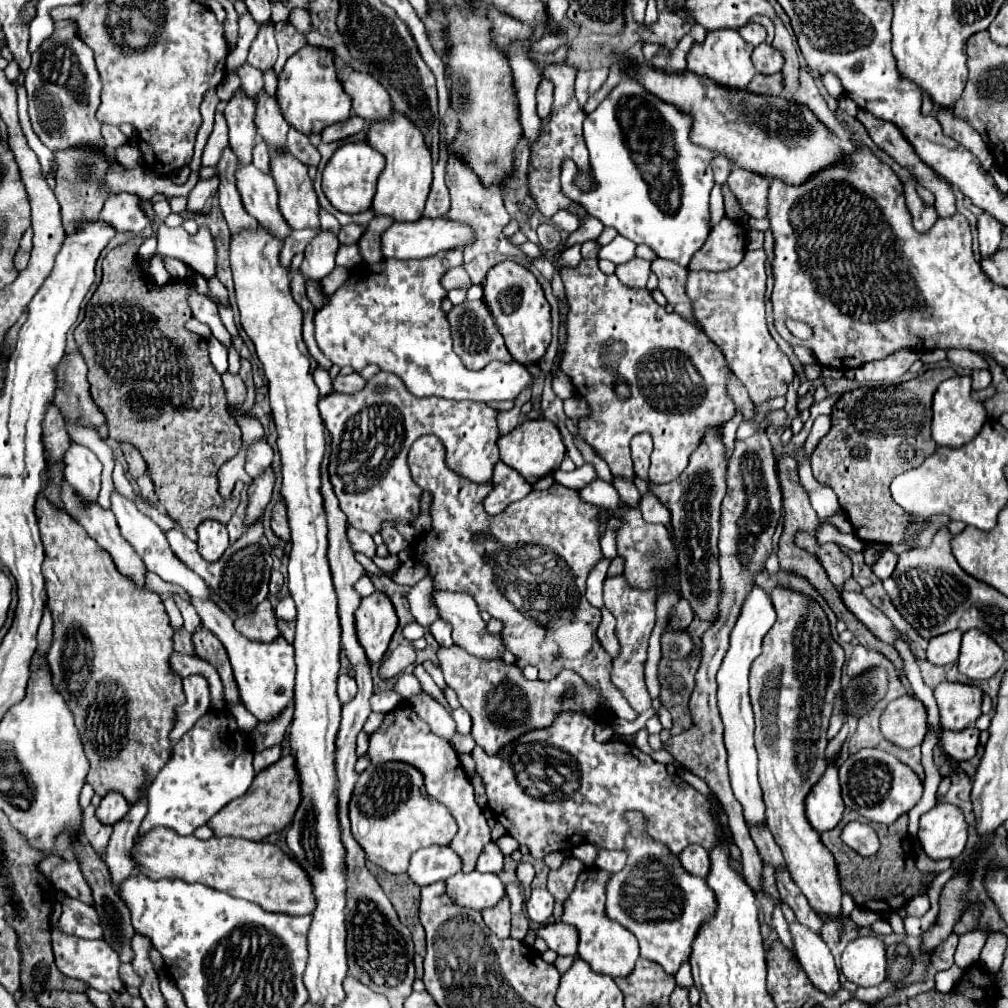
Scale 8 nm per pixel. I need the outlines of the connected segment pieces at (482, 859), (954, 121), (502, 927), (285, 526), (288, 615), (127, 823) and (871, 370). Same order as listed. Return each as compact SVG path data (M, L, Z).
M491 841L489 845L485 845L483 853L479 855L477 869L481 873L499 873L503 869L503 861L505 861L505 857L503 857L501 849L497 847L497 843Z
M951 111L937 113L937 119L939 119L941 127L943 127L943 133L947 137L955 139L965 149L969 149L981 161L981 167L985 171L989 171L995 165L995 159L991 157L991 151L987 149L987 145L983 145L981 135L975 129L971 129L971 125L965 125L963 121L959 121Z
M505 895L495 907L489 907L489 909L483 909L481 911L483 915L483 921L485 925L499 937L499 939L505 939L509 937L509 927L511 927L511 911L509 911L509 897Z
M277 503L273 507L273 519L271 519L271 529L273 533L283 539L283 541L291 541L291 529L289 529L289 519L287 519L287 509L283 503Z
M283 597L279 601L279 605L275 607L275 615L277 615L277 619L281 619L285 623L295 621L295 603L291 601L291 597Z
M143 795L141 801L129 809L129 815L123 821L119 821L119 825L113 827L113 835L107 845L107 853L105 853L105 863L109 867L113 885L117 889L135 871L131 847L135 843L135 835L139 831L139 823L145 817L145 813L147 813L147 799Z
M899 349L885 359L865 364L855 370L855 380L863 383L887 383L893 377L901 377L919 359L917 349Z

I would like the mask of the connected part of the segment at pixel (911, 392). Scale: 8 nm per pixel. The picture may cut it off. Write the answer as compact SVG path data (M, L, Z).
M937 367L927 369L923 375L889 387L857 387L853 391L843 393L843 397L833 405L831 413L831 431L819 441L817 449L811 457L811 469L817 481L827 483L837 499L841 509L847 513L855 535L861 541L883 541L889 543L889 531L897 531L897 513L891 515L889 511L889 479L893 479L893 473L903 473L911 467L915 467L917 457L919 465L935 451L935 441L931 439L931 411L919 411L919 403L929 403L927 409L931 409L933 393L937 391L939 383L943 383L949 377L955 377L957 373L951 367Z

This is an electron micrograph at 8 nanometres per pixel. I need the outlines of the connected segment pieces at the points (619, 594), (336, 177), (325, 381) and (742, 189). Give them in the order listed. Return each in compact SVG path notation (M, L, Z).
M617 575L617 577L607 577L603 583L603 601L605 607L615 615L617 619L617 627L615 633L619 637L621 643L621 653L619 657L613 661L613 671L611 671L611 681L615 683L615 687L621 689L621 693L625 695L625 699L629 701L629 705L637 711L643 713L651 707L651 697L647 693L645 687L645 679L643 679L643 663L647 659L647 641L649 635L655 627L655 601L657 601L656 588L637 589L631 587L625 579L625 575Z
M365 141L341 145L323 169L323 193L325 193L325 197L341 213L363 213L363 211L367 211L371 207L377 177L383 171L383 165L385 165L383 155L375 149L371 149L371 145Z
M315 369L315 383L321 391L321 397L333 393L333 385L331 385L331 379L329 379L329 371L321 371L321 369Z
M733 169L727 183L751 217L757 219L767 217L767 195L769 195L767 179L757 177L755 173L747 173L743 169Z

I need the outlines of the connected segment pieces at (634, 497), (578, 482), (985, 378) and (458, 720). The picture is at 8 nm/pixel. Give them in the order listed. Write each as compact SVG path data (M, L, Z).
M615 477L615 483L613 483L613 485L615 485L615 489L619 491L619 495L621 495L621 499L625 501L627 507L631 507L631 509L639 509L641 495L639 495L639 491L637 491L637 487L635 487L633 483Z
M585 463L583 467L576 468L574 471L565 473L561 470L554 472L554 479L556 482L565 485L565 487L579 490L585 485L589 484L597 475L592 465Z
M975 369L971 377L973 377L973 389L987 389L991 383L991 373L987 369Z
M459 707L452 712L453 720L456 723L456 731L463 735L471 732L471 717L463 707Z

